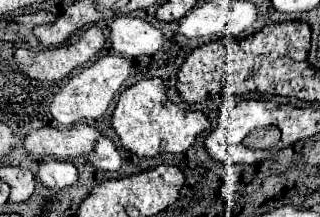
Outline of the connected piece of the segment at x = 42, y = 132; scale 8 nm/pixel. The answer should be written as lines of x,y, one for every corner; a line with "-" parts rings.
71,125
69,129
41,127
27,131
21,141
23,147
33,155
69,159
85,157
101,133
91,125

